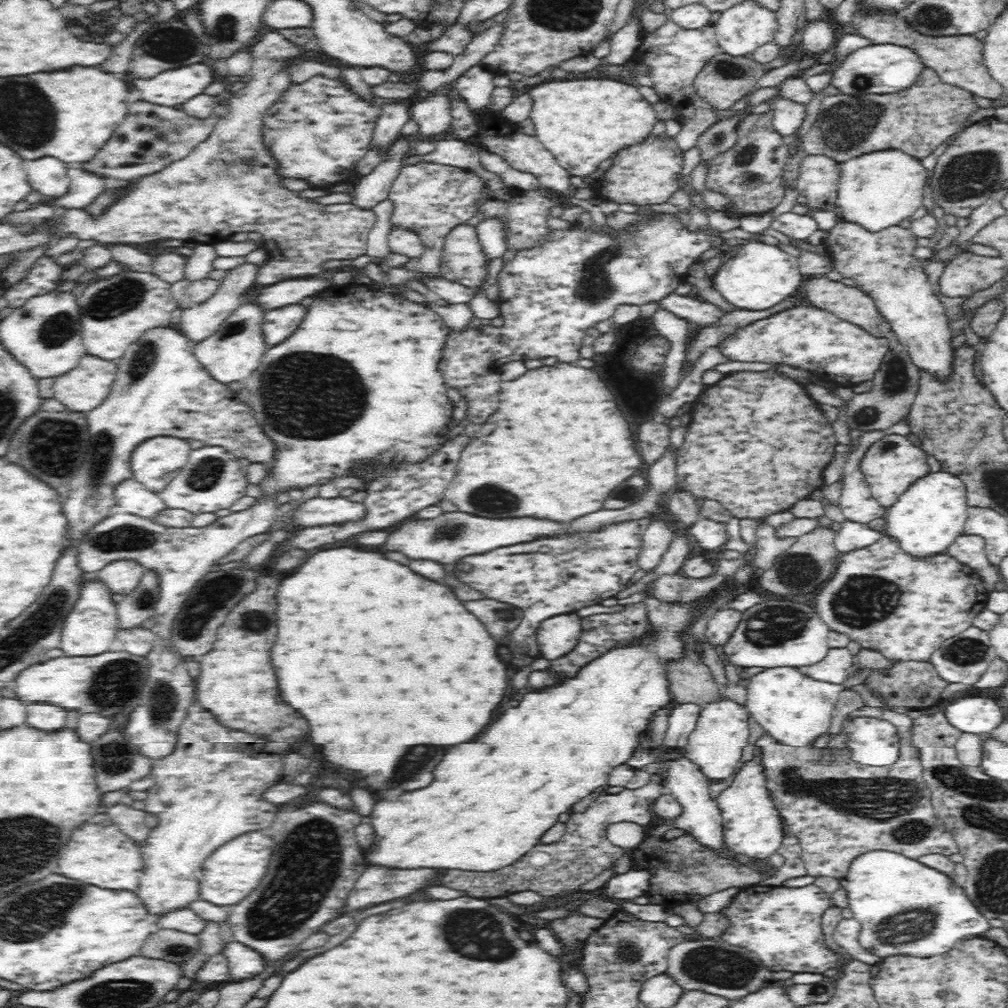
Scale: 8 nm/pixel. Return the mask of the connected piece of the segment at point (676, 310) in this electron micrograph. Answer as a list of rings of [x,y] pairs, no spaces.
[[[669,294],[659,301],[659,306],[680,317],[688,324],[705,326],[723,315],[721,308],[706,301],[697,301],[688,295]]]

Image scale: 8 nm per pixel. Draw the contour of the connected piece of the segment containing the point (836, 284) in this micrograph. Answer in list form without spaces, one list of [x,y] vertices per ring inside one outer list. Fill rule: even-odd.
[[[812,277],[807,279],[806,284],[802,286],[802,290],[804,290],[803,295],[806,296],[806,300],[810,302],[810,305],[822,308],[822,310],[828,310],[829,313],[832,312],[840,320],[846,320],[846,322],[860,326],[869,335],[884,338],[890,334],[890,325],[878,310],[874,299],[863,290],[860,290],[859,287],[847,286],[841,281],[834,281],[828,279],[828,277]]]

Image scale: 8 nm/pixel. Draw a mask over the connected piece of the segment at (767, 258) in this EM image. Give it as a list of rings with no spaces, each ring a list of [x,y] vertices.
[[[770,213],[764,216],[740,217],[740,228],[750,232],[754,236],[734,253],[727,255],[721,267],[712,276],[713,288],[718,290],[734,308],[742,310],[768,310],[776,304],[780,304],[788,297],[795,296],[805,277],[798,268],[798,259],[780,249],[776,245],[770,245],[758,240],[763,231],[771,228],[773,216]]]

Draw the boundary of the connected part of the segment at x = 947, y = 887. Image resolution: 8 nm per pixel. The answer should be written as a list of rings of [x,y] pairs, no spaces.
[[[872,851],[861,854],[851,862],[848,874],[840,880],[842,888],[848,893],[848,908],[852,911],[852,919],[861,924],[859,942],[870,950],[872,954],[878,954],[882,958],[894,956],[894,954],[906,954],[906,956],[936,956],[944,954],[946,950],[956,948],[954,944],[964,938],[985,938],[990,930],[988,919],[972,905],[961,886],[955,886],[942,871],[932,869],[917,860],[906,858],[894,851]]]

